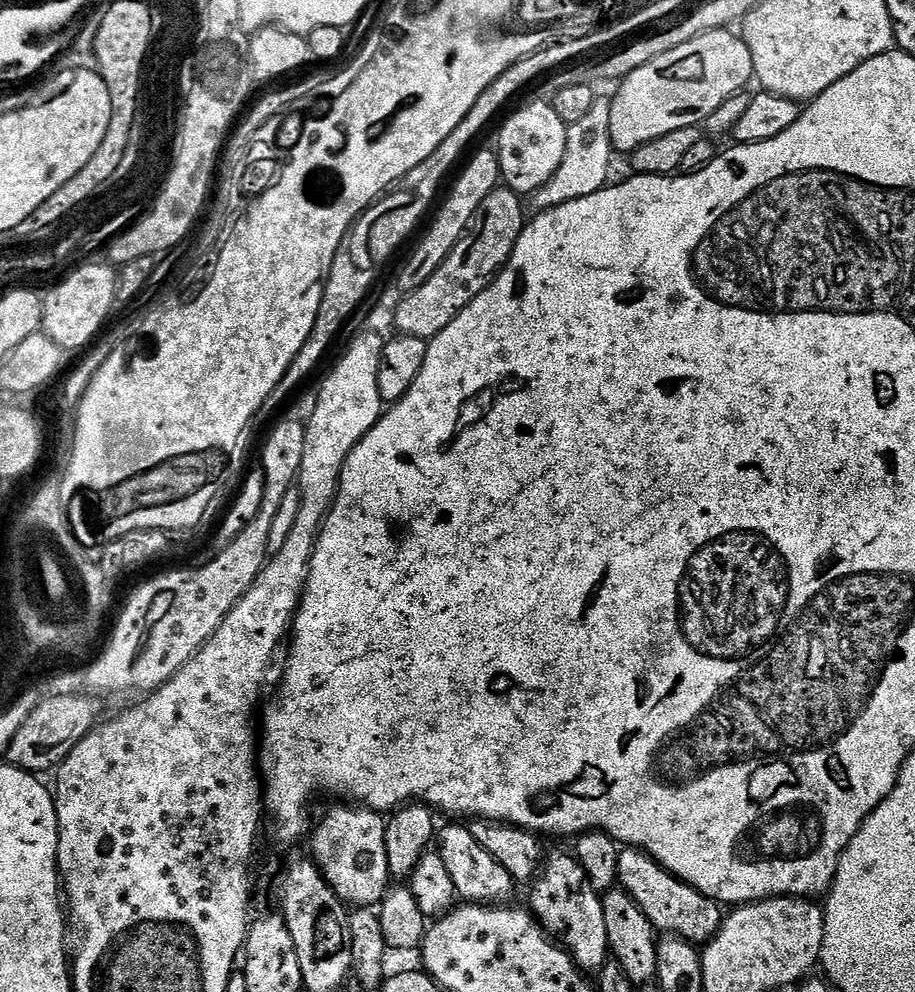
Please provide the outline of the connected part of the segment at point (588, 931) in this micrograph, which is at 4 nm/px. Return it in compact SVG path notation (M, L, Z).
M575 855L552 856L543 861L531 885L530 911L537 924L565 949L576 967L585 974L599 973L609 959L606 918L602 918L601 893L595 892Z

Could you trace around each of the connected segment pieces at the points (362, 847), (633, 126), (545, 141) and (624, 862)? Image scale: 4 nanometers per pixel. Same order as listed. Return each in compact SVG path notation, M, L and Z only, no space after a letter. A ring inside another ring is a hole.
M363 806L332 808L311 829L311 859L326 883L345 906L366 908L379 905L390 887L386 858L386 820L379 812Z
M731 29L707 32L658 55L632 71L611 97L609 138L613 151L630 154L638 146L673 130L699 127L753 78L749 47Z
M547 99L536 100L520 108L500 128L494 151L500 163L500 179L517 194L533 194L545 187L552 178L566 153L566 138L569 125L554 114Z
M620 848L616 863L616 878L619 887L634 900L652 923L657 933L668 938L687 940L688 943L703 946L714 938L722 919L721 905L709 896L703 896L683 880L671 876L656 860L651 860L638 848Z

